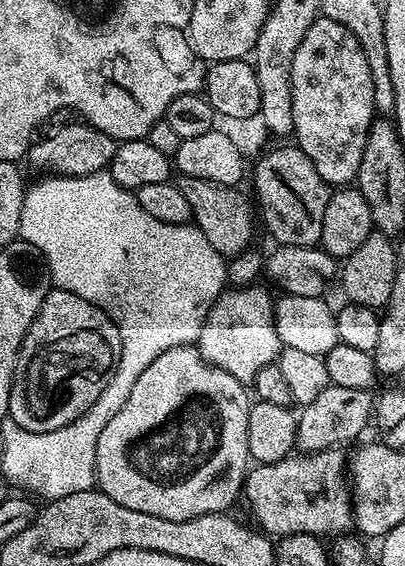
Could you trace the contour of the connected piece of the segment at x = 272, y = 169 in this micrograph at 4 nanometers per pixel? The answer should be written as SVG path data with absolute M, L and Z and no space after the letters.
M285 143L282 149L273 149L270 153L265 153L257 161L257 166L252 166L253 189L257 192L256 204L259 207L259 217L265 220L265 229L274 237L276 244L290 245L291 247L311 248L320 246L323 235L323 214L327 212L327 203L331 186L325 182L323 175L315 171L315 163L307 159L307 155L302 149L298 149L296 144Z

